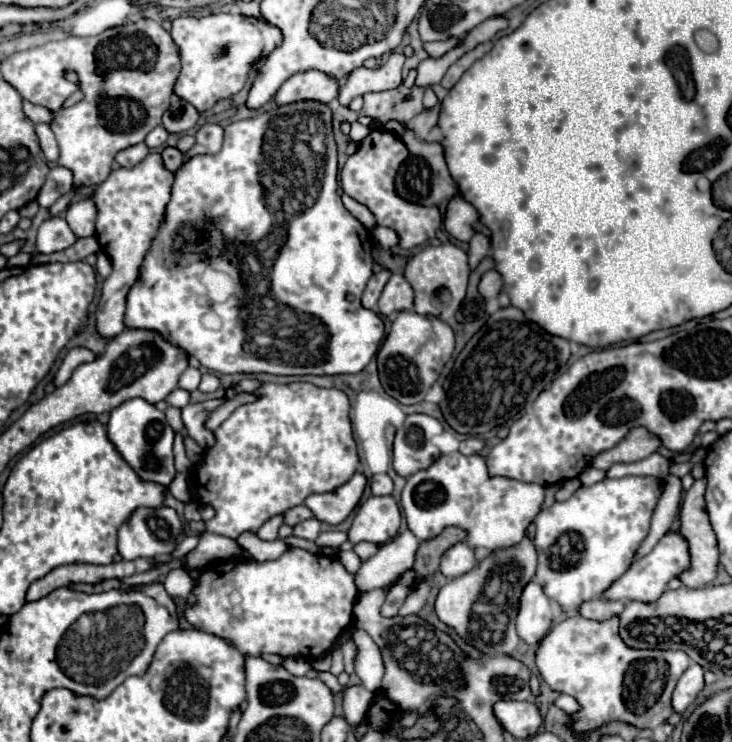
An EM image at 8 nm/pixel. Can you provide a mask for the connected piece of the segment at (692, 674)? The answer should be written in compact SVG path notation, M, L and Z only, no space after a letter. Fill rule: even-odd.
M696 662L688 666L688 670L682 674L682 678L676 684L676 690L672 694L672 706L674 712L684 712L704 690L704 668Z

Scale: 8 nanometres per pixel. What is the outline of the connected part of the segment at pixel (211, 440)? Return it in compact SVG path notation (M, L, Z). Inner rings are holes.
M220 396L220 398L204 400L198 404L188 404L186 408L182 408L182 420L184 420L184 426L188 430L188 436L204 450L212 448L216 444L216 436L212 430L206 428L206 420L224 402L226 402L226 396Z

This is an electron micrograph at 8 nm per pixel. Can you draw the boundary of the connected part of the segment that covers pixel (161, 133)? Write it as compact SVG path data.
M158 126L158 128L154 128L148 136L146 136L146 146L150 146L150 148L160 148L160 146L164 146L166 144L166 138L168 138L168 132L166 132L166 128L162 128L162 126Z

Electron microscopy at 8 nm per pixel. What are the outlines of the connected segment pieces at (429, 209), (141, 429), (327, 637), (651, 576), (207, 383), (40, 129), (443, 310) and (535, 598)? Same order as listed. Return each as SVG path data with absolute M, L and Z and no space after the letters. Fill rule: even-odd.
M372 130L362 142L358 142L358 150L348 156L340 174L342 190L354 200L368 206L380 226L394 228L400 236L400 246L406 250L434 240L436 232L442 226L442 212L436 206L414 204L396 194L396 172L408 156L410 152L398 134L390 130Z
M142 398L128 400L110 412L106 432L108 432L108 438L114 444L114 448L120 452L120 456L126 460L126 464L138 474L140 480L154 482L164 488L168 488L172 484L172 480L178 474L174 468L174 454L172 454L174 430L166 422L164 412L160 412L152 404L146 404L146 400L142 400Z
M288 548L278 560L268 562L222 562L208 566L192 580L194 588L186 598L188 608L184 618L194 628L228 640L242 654L278 654L278 656L302 656L316 660L330 652L340 634L352 626L352 608L358 596L354 576L340 564L338 558L324 554L312 554L302 548Z
M666 534L650 554L642 556L640 560L636 560L610 588L606 588L602 592L602 600L610 602L610 600L642 600L642 602L654 602L664 590L666 584L678 576L678 572L682 572L682 568L686 568L690 562L688 552L686 552L686 540L682 540L682 536L676 534Z
M204 372L204 374L202 374L202 382L200 382L198 390L200 390L200 392L216 392L220 386L222 386L222 382L220 382L220 378L218 378L216 374Z
M36 124L36 136L40 140L40 148L46 156L46 160L56 162L58 160L58 144L54 138L54 132L50 130L48 124Z
M452 242L428 246L406 264L404 276L414 288L414 294L416 294L414 310L418 314L436 316L440 320L450 320L466 296L466 286L468 286L468 276L470 276L468 254L462 248L454 246Z
M528 582L520 596L520 608L516 616L518 636L528 644L538 644L552 626L550 600L542 592L540 584Z

